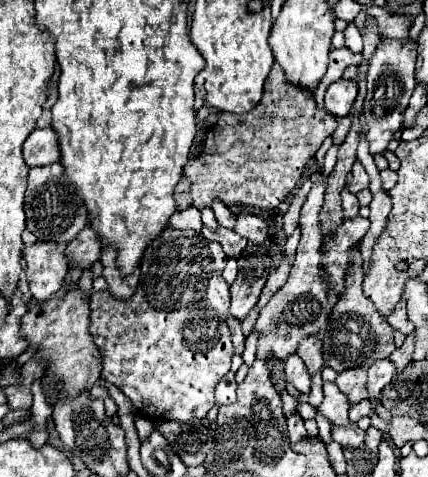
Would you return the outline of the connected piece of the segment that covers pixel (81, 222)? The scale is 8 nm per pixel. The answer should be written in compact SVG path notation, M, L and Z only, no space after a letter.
M55 162L51 166L31 168L25 190L25 214L27 230L33 232L39 240L49 240L57 244L71 242L87 224L87 210L79 200L71 182L63 180L63 168Z

